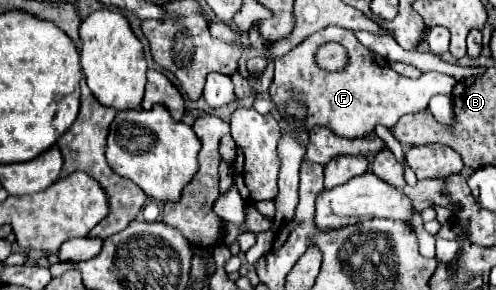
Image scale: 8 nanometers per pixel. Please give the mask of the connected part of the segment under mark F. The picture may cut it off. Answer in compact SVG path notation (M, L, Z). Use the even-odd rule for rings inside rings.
M328 26L324 28L322 32L316 32L312 36L308 36L304 42L300 42L296 48L292 48L290 52L286 52L284 56L278 56L276 58L276 72L274 72L274 82L270 86L270 98L282 106L286 100L302 100L306 102L308 106L308 120L306 122L296 122L294 118L286 116L284 118L292 124L296 124L298 128L312 128L316 124L320 126L328 126L332 128L338 136L346 136L346 138L362 138L366 136L368 132L372 132L376 128L376 124L382 124L386 128L392 128L404 114L412 114L412 112L418 112L418 110L424 110L428 106L428 100L436 94L446 94L450 96L452 94L452 88L454 88L456 80L452 76L446 76L446 74L438 74L438 72L426 72L422 74L420 78L416 80L410 80L410 78L404 78L400 74L396 74L394 70L390 70L388 62L386 60L376 60L376 56L364 48L352 30L344 30L344 28L336 28L336 26ZM326 42L338 42L346 48L346 54L348 54L348 64L344 70L340 72L326 72L322 68L318 68L316 64L316 50L326 44Z

